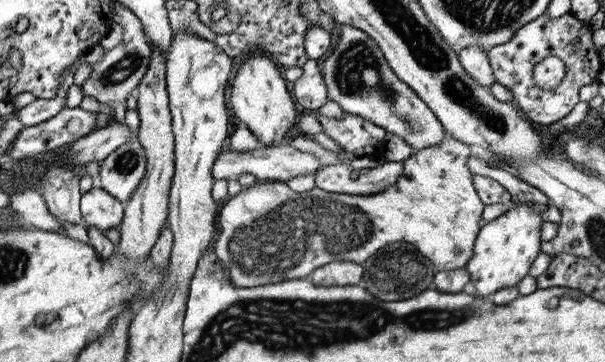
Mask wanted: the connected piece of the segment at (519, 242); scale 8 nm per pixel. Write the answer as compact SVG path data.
M525 201L511 203L508 210L479 228L472 256L464 266L469 272L469 281L474 286L475 295L488 298L496 289L516 286L528 274L530 264L539 253L542 223L542 213L534 208L534 203Z

